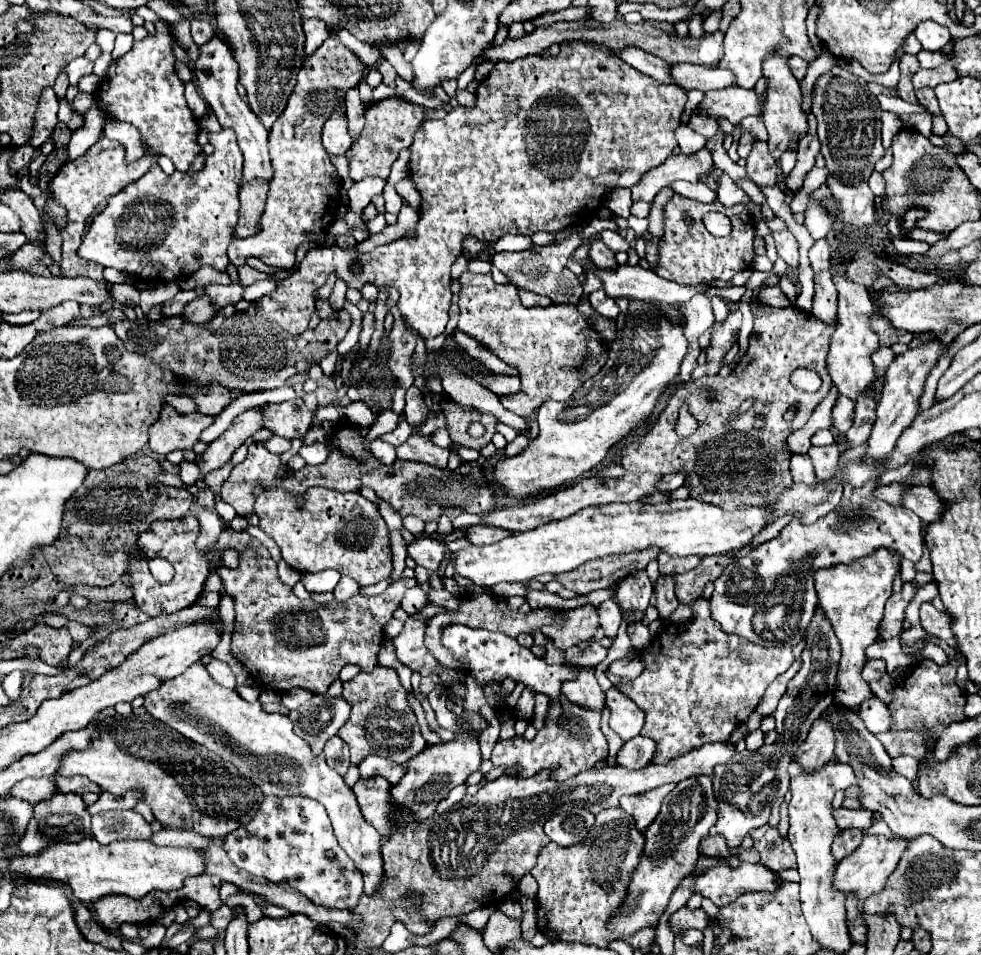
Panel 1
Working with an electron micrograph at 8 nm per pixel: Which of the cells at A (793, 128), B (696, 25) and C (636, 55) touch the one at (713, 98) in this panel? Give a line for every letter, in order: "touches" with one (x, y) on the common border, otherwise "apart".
A: touches (764, 103)
B: apart
C: apart

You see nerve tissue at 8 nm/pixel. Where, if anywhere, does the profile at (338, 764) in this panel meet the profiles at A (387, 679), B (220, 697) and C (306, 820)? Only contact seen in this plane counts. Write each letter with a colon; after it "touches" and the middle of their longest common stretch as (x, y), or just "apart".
A: touches (347, 745)
B: touches (331, 767)
C: apart

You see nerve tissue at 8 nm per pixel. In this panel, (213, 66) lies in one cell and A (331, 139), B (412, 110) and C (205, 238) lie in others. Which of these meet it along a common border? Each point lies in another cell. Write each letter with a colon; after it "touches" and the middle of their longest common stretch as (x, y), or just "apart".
A: apart
B: apart
C: touches (239, 149)

